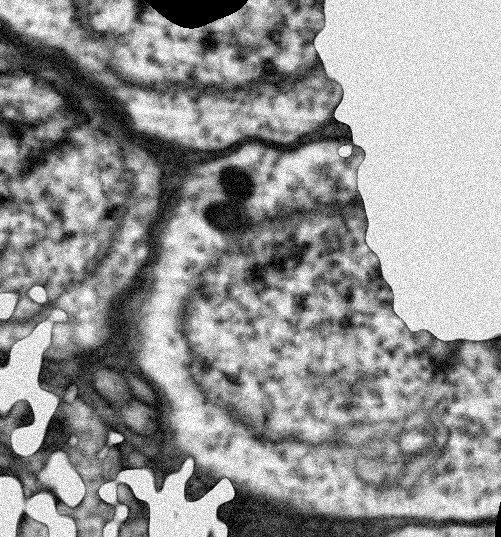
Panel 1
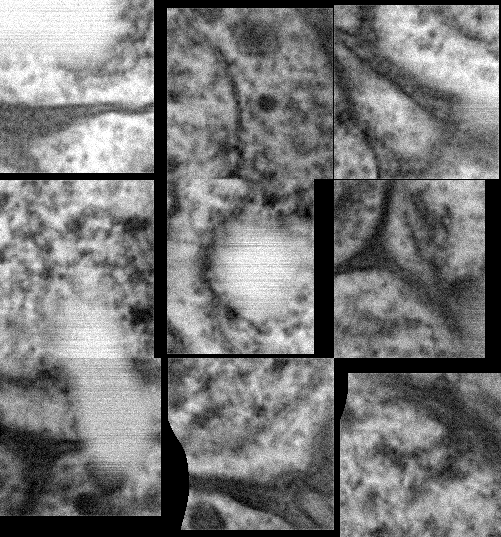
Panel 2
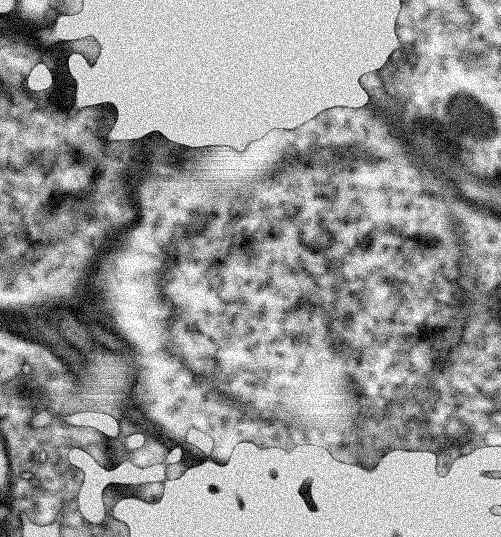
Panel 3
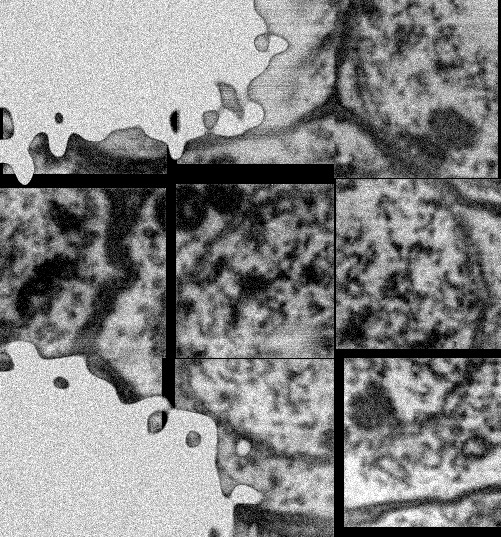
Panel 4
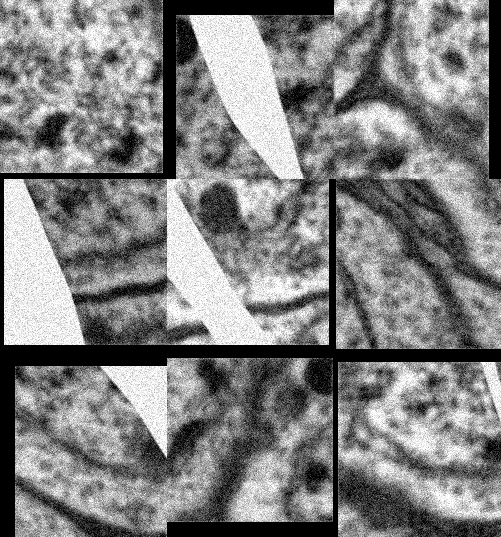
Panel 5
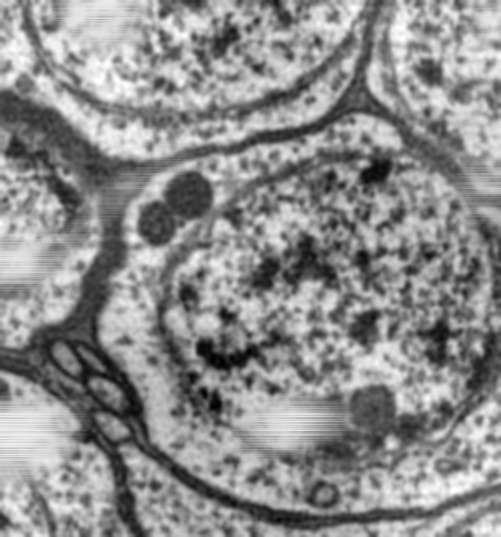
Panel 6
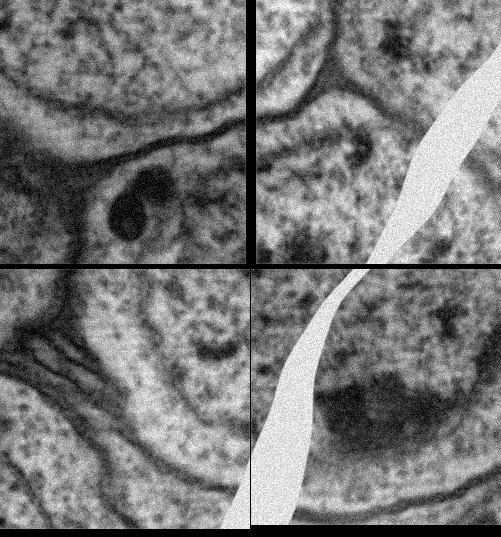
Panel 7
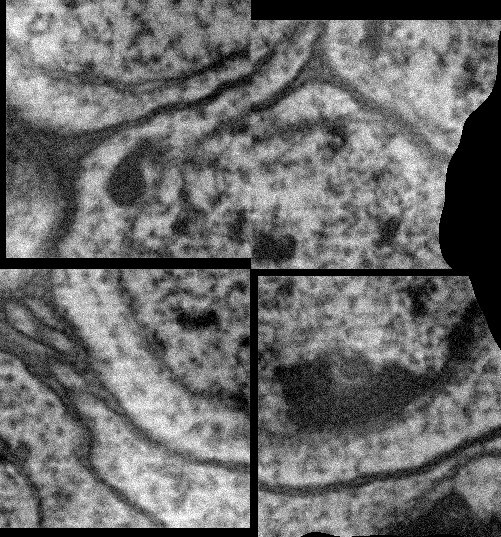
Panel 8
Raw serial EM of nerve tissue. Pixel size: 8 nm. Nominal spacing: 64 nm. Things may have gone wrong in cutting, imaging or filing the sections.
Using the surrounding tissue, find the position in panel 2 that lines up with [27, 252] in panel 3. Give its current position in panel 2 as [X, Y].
[253, 419]

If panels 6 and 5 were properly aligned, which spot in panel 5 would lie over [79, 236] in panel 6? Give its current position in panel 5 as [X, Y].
[214, 414]

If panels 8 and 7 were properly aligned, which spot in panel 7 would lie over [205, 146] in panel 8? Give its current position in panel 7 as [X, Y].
[209, 181]

